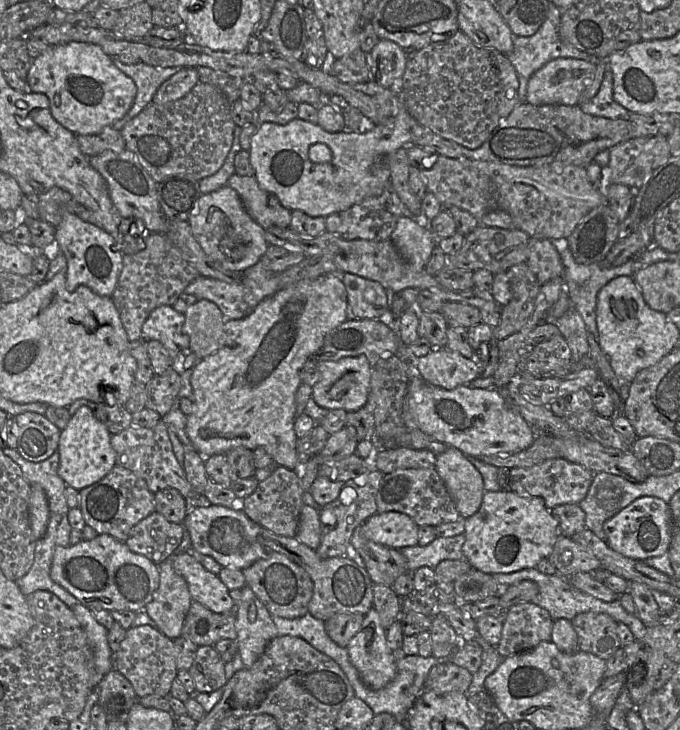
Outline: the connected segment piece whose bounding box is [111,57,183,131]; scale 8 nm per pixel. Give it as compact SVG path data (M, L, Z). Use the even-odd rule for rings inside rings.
M112 57L115 66L123 73L129 76L137 87L137 93L134 103L126 115L111 126L114 129L121 130L123 126L134 118L139 112L146 108L157 92L160 85L177 73L182 67L156 67L143 62L136 64L124 64L117 57Z

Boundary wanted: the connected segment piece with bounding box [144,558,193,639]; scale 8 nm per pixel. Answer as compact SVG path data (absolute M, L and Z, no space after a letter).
M170 558L158 565L159 586L153 592L151 600L145 605L144 611L156 623L156 628L170 639L181 636L186 614L192 598L186 580L175 571Z

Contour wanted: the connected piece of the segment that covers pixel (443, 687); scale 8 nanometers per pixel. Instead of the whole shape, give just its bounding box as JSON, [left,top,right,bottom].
[424,662,473,695]

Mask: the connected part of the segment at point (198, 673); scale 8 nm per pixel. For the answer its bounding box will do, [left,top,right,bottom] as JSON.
[189,646,228,693]

